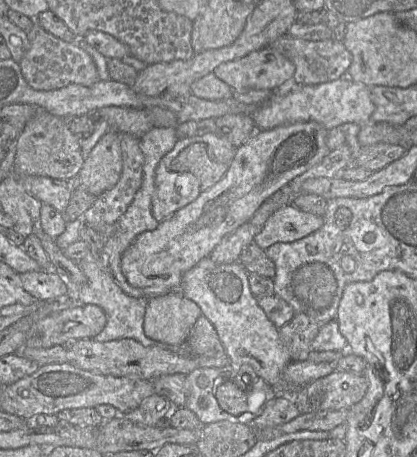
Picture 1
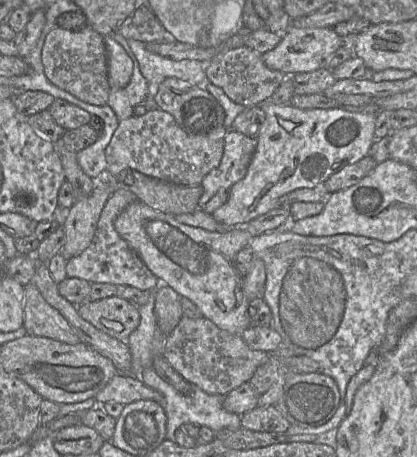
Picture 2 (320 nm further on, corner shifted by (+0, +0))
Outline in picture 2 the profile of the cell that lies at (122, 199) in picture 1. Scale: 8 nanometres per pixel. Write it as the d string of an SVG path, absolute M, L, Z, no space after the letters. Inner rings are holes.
M152 109L148 110L144 115L141 116L131 116L125 120L121 120L118 124L117 129L115 130L109 144L105 149L105 158L107 162L107 171L106 176L108 181L112 181L113 183L117 183L118 177L123 170L132 169L136 170L146 176L150 176L162 181L170 182L173 184L185 185L185 186L194 186L200 185L203 178L213 169L217 168L221 162L224 152L224 136L226 134L226 129L224 126L220 129L216 129L206 135L189 135L187 134L175 121L174 117L166 111L161 109Z

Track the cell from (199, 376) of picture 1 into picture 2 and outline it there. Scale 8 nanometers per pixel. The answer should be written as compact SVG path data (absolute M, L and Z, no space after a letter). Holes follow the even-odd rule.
M116 374L94 398L96 405L117 402L127 405L137 400L153 400L162 406L162 395L133 375Z

